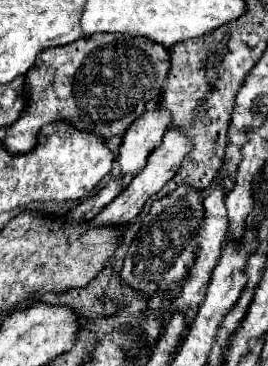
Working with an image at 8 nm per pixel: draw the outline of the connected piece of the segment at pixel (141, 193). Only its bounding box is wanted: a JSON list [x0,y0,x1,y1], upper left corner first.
[94,128,192,226]

